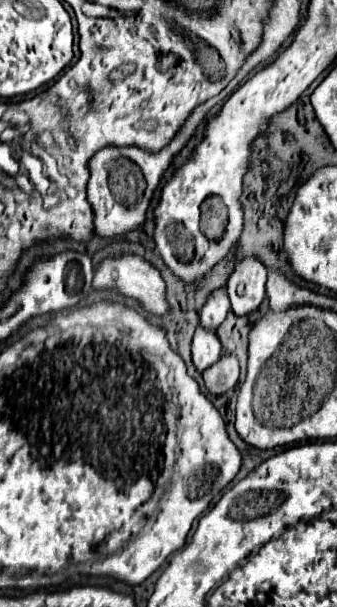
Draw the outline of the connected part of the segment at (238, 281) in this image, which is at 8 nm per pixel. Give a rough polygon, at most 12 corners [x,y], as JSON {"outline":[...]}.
{"outline":[[257,257],[235,261],[231,309],[247,315],[265,297],[267,269]]}

